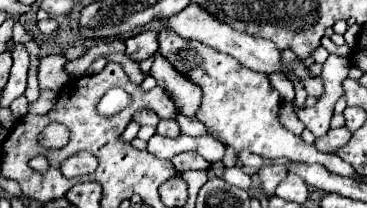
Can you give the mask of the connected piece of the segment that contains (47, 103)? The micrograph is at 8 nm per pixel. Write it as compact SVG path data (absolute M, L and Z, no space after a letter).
M44 89L44 91L40 93L40 99L38 99L34 105L30 105L28 111L30 111L30 113L38 113L38 115L48 113L48 111L54 107L56 97L58 97L58 93L52 93L50 89Z

